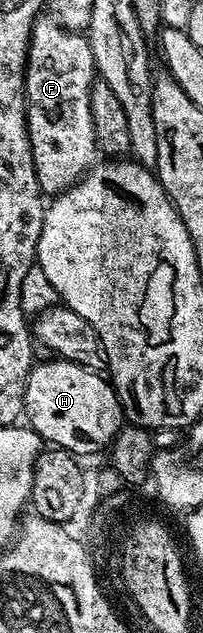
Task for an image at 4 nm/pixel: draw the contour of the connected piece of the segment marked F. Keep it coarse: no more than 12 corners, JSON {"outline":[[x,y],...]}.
{"outline":[[35,18],[26,127],[43,195],[99,157],[89,37]]}

